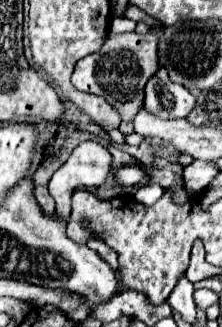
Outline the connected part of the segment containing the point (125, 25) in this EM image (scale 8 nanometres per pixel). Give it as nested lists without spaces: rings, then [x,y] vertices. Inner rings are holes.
[[[112,16],[110,20],[110,34],[122,34],[122,32],[134,32],[136,22],[120,16]]]

